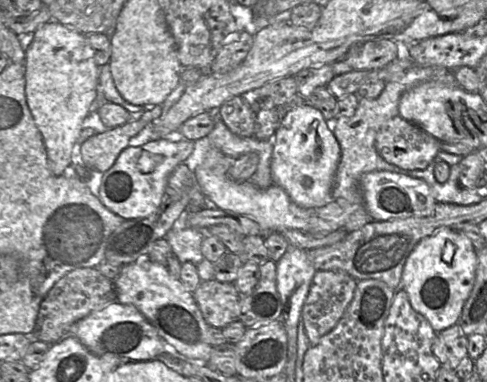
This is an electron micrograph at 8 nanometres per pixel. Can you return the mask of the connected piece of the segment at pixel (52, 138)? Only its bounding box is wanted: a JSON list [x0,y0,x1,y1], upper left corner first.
[25,20,100,175]

